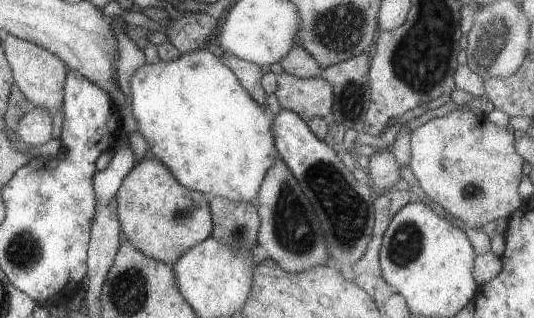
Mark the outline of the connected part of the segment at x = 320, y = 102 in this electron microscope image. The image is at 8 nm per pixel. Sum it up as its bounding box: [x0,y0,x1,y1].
[273,73,332,122]

